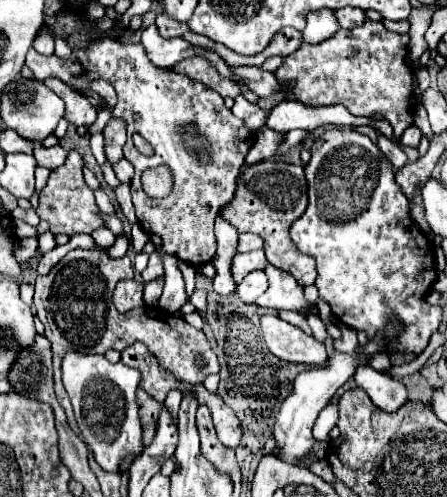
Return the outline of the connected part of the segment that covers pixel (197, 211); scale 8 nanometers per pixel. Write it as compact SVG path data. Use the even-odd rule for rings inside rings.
M110 38L89 42L83 48L73 48L71 58L67 60L55 54L43 56L31 48L27 54L27 66L37 80L57 76L79 92L89 92L91 82L101 78L115 88L119 100L113 108L113 116L127 124L129 140L123 152L135 168L131 196L141 228L163 238L163 252L193 266L207 264L215 254L213 224L217 210L233 196L237 172L255 138L255 134L247 132L243 122L225 108L223 98L209 86L191 80L185 74L175 74L169 68L155 66L147 58L143 44ZM133 114L139 114L139 120L133 120ZM133 132L139 132L153 146L153 156L141 156L135 150L131 140ZM161 164L171 168L175 186L167 198L151 198L141 188L141 172Z

